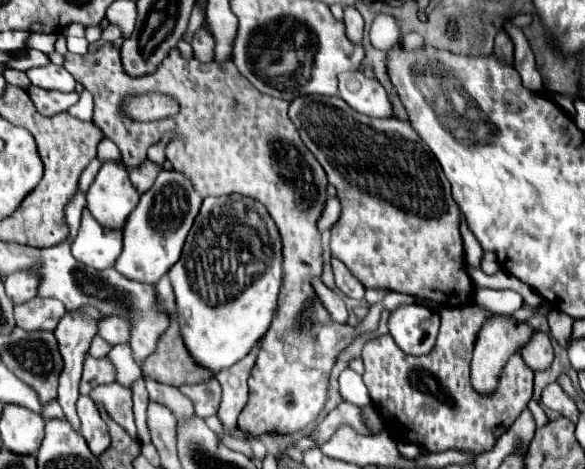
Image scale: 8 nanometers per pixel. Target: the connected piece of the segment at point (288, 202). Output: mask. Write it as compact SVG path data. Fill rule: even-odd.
M103 43L99 49L89 51L85 55L67 53L65 55L65 69L83 83L83 87L93 95L95 109L93 109L93 123L103 131L107 139L111 139L119 151L125 167L137 167L147 159L149 145L157 143L165 133L175 133L177 137L169 141L167 147L167 159L171 161L173 169L179 173L185 173L189 181L193 181L193 187L201 197L209 195L229 195L229 193L245 193L249 197L257 197L261 201L269 215L273 217L283 243L283 283L281 283L281 297L279 297L279 309L273 317L273 323L269 331L263 337L261 351L257 357L257 363L249 377L249 401L245 409L241 411L239 425L247 431L251 431L255 437L263 433L293 433L297 429L303 429L307 423L311 423L317 413L321 411L325 399L327 399L327 377L333 367L333 361L337 353L347 347L353 339L353 327L335 323L323 305L319 303L317 295L313 293L309 285L309 277L321 275L321 235L315 227L315 221L319 219L323 211L323 203L327 199L325 185L327 177L319 161L313 157L313 153L303 145L297 127L293 121L289 121L287 109L289 103L269 97L265 93L259 93L241 77L233 61L225 63L201 63L197 59L183 59L179 55L179 49L171 49L169 55L161 61L157 71L153 75L145 75L139 79L131 79L123 73L119 49L113 43ZM133 93L165 93L173 97L179 103L179 113L139 123L133 121L123 111L123 101L131 97Z

